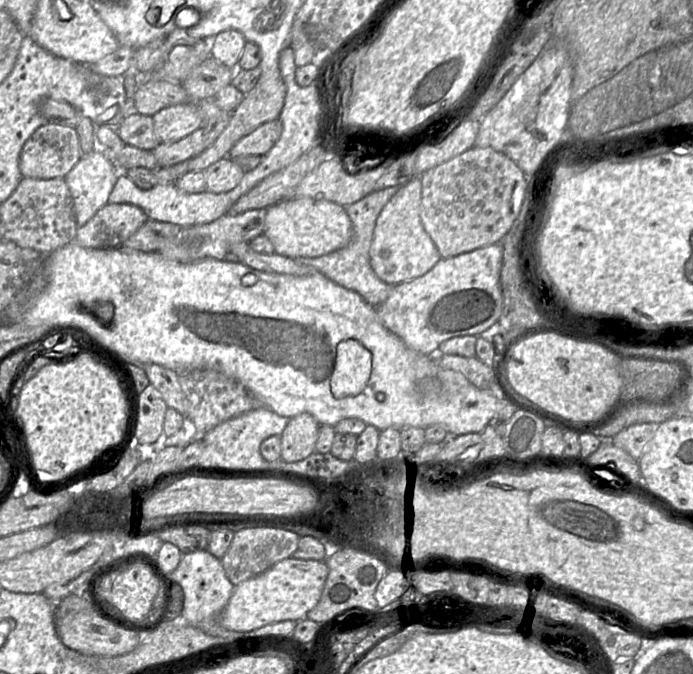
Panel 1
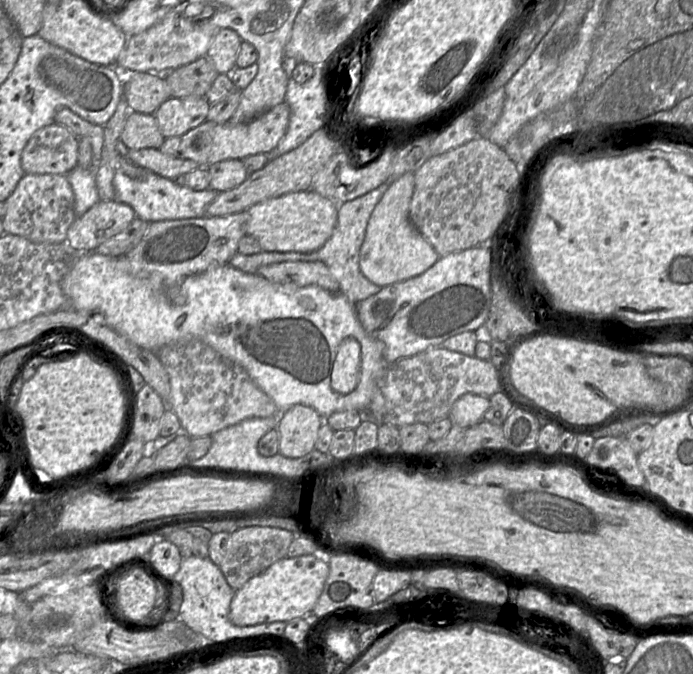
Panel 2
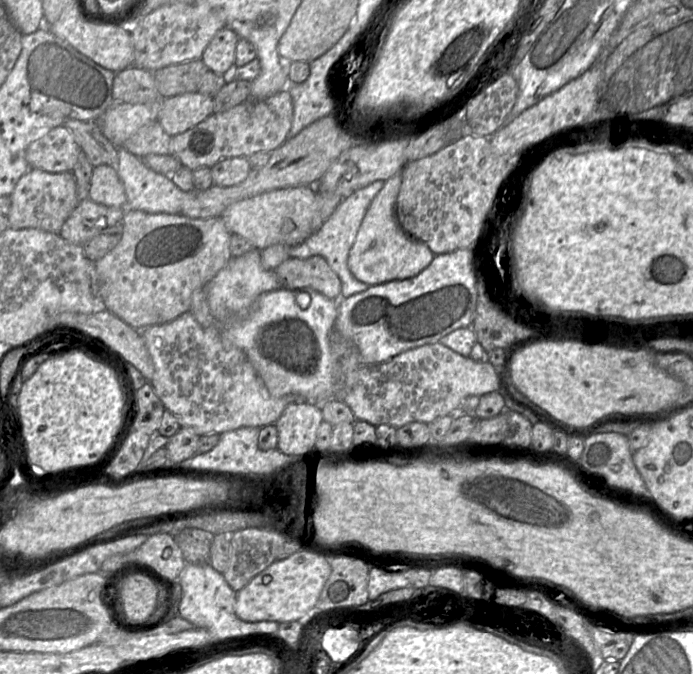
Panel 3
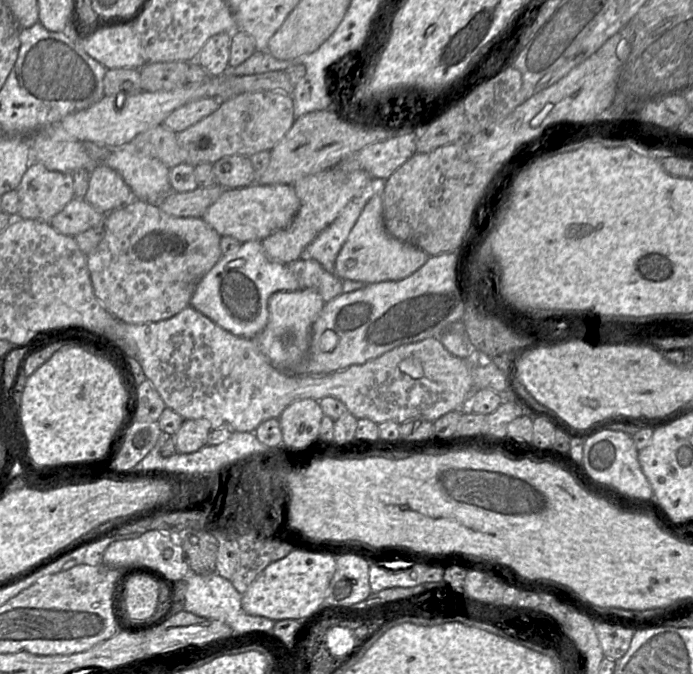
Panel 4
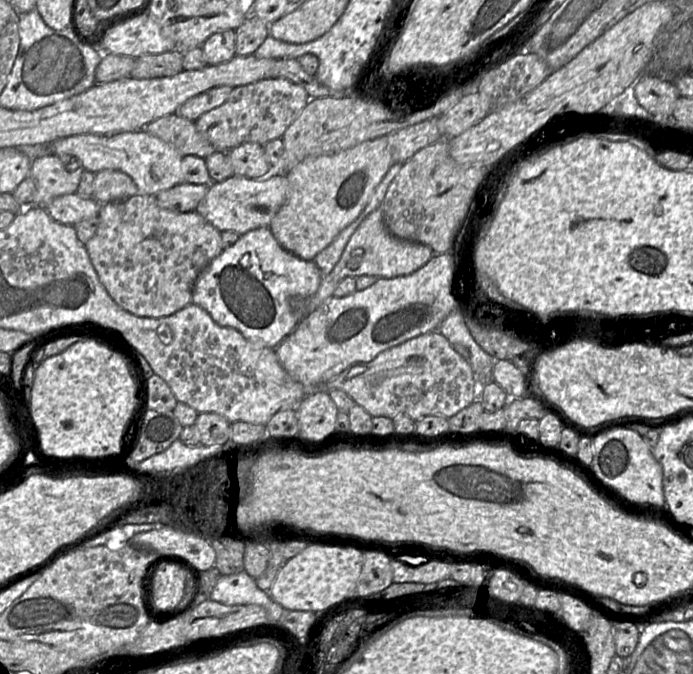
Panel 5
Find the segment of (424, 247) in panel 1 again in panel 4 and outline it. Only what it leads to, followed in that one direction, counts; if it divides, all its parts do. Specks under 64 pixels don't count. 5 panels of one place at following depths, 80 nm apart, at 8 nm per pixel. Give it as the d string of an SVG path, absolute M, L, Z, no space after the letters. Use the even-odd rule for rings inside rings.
M376 193L364 207L335 262L334 275L341 280L374 284L400 281L415 273L429 259L422 249L388 234L383 220L383 193Z

